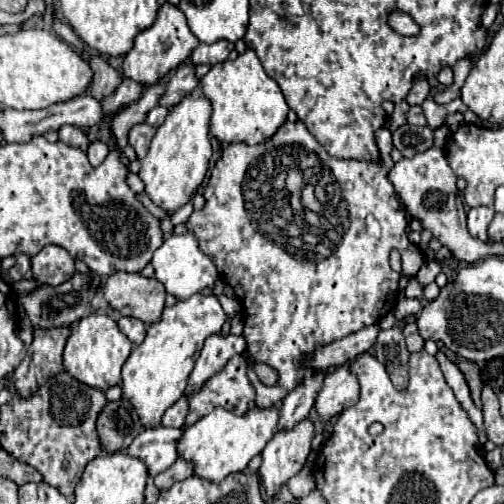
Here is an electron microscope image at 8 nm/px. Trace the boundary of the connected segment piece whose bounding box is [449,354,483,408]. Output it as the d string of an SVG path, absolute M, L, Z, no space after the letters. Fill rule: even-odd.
M451 354L449 358L453 358L453 362L457 362L461 372L465 374L465 380L467 380L469 390L471 390L471 398L481 408L481 388L483 388L483 382L481 382L481 374L479 374L477 364L467 360L467 358L463 358L463 356L457 356L457 354Z

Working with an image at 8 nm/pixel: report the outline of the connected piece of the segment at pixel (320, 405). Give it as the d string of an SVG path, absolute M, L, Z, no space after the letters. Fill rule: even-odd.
M339 366L333 374L325 376L313 408L323 420L329 420L337 416L341 410L353 406L357 398L359 398L357 378L353 378L347 366Z

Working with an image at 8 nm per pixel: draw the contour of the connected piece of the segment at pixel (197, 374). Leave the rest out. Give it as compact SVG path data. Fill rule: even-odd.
M217 332L205 338L203 350L195 362L185 394L189 394L189 390L197 390L197 386L201 386L205 378L211 378L213 374L217 374L217 370L221 370L231 356L241 354L245 348L247 346L245 346L243 336L233 336L233 334L223 336L221 332Z

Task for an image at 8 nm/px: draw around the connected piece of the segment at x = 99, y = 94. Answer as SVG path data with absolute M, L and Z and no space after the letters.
M93 56L89 62L91 62L93 70L95 70L95 77L87 90L81 94L91 94L97 100L102 100L111 95L123 79L101 56Z

